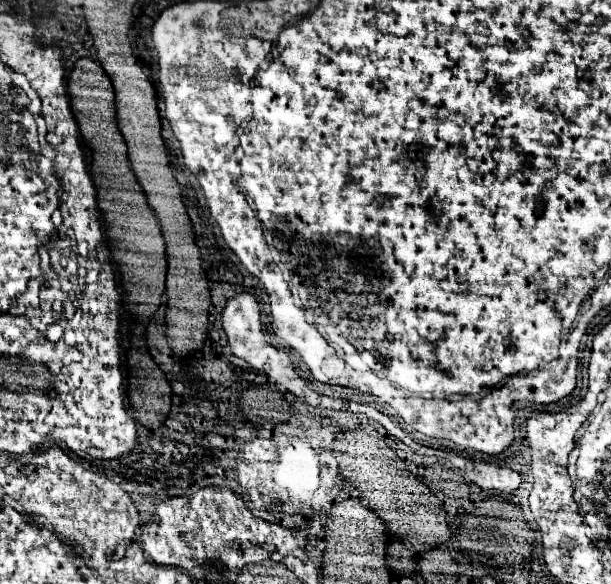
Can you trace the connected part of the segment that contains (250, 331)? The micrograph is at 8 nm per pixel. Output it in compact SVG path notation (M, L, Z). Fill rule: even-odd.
M246 291L234 295L234 297L226 303L226 307L224 307L224 311L222 311L222 327L224 327L226 335L228 335L228 343L230 343L230 347L232 347L232 353L234 353L236 357L248 361L254 369L268 373L270 379L274 379L274 381L286 381L286 379L298 375L296 369L294 369L294 365L292 365L292 361L290 361L290 355L288 355L286 351L282 351L282 349L276 349L274 345L266 343L264 333L262 333L262 323L260 319L261 306L258 305L256 297L250 295L250 293L246 293Z

